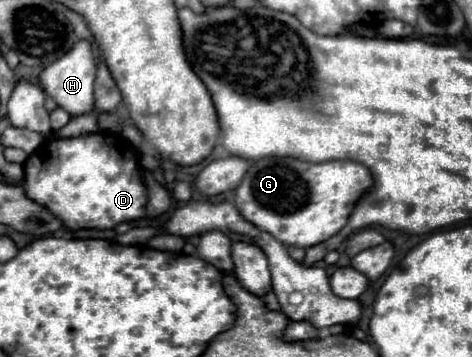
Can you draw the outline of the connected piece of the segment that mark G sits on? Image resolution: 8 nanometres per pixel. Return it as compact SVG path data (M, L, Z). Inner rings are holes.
M259 159L235 189L235 207L257 229L271 233L287 247L313 247L343 229L355 201L371 187L373 179L357 161L307 163L299 159Z

